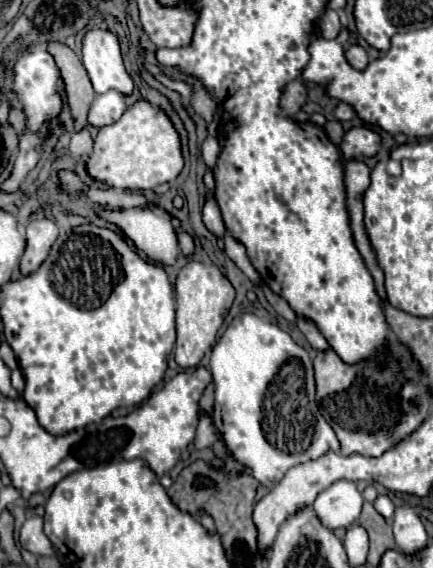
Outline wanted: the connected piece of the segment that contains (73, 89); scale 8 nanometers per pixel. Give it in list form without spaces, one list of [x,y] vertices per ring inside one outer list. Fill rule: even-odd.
[[[60,42],[48,44],[48,52],[54,56],[54,60],[60,68],[66,100],[68,100],[72,120],[74,120],[74,130],[80,132],[88,124],[86,114],[88,114],[88,108],[94,100],[94,90],[92,90],[90,78],[84,72],[80,58],[66,44],[60,44]]]

